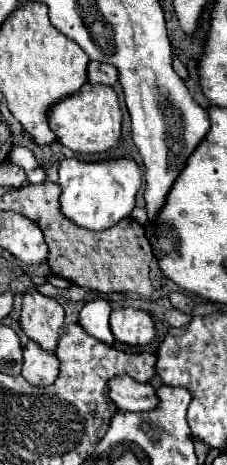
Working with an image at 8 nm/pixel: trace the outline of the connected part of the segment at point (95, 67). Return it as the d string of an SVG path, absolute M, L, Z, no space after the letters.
M89 62L89 66L87 66L87 80L91 84L107 84L107 86L113 86L117 82L117 70L111 64Z

